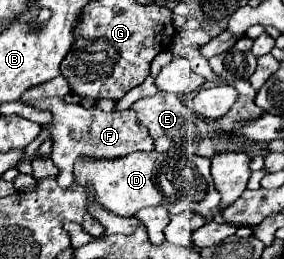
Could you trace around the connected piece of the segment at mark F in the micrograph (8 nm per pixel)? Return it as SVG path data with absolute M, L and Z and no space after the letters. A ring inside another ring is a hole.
M51 97L47 101L29 101L27 105L35 109L49 111L53 115L49 127L53 147L51 147L51 159L59 167L59 185L69 187L73 181L73 163L77 161L79 155L87 157L97 157L97 159L115 159L123 157L133 151L151 151L153 143L147 135L147 131L137 125L135 113L131 109L127 111L113 111L113 113L103 113L99 109L85 109L81 105L65 103L59 97Z

